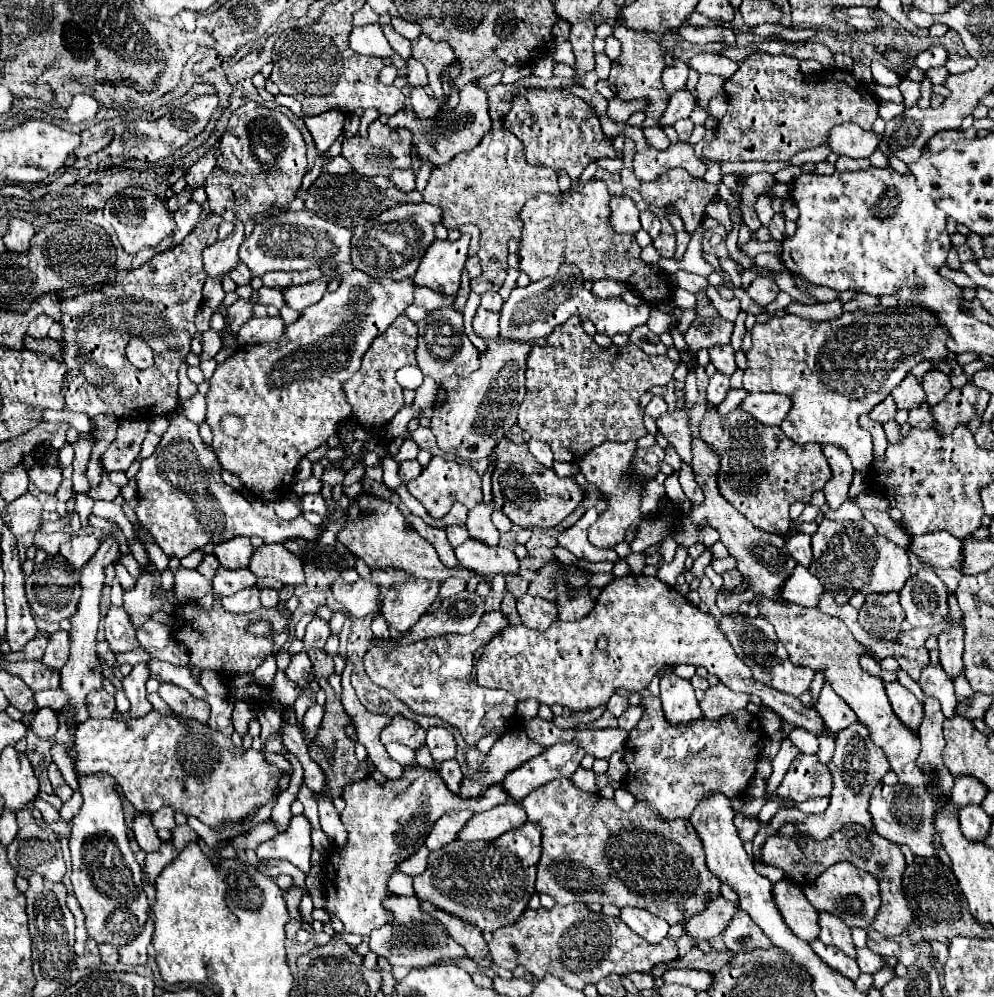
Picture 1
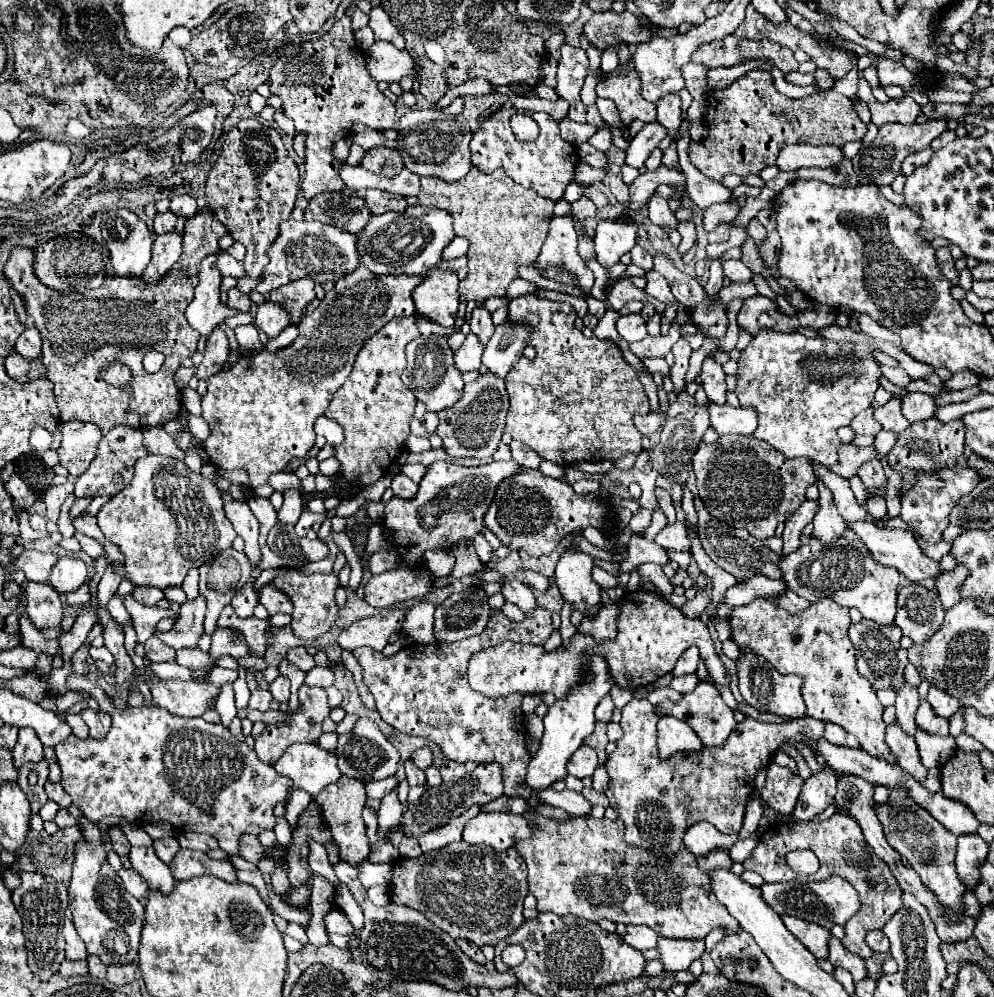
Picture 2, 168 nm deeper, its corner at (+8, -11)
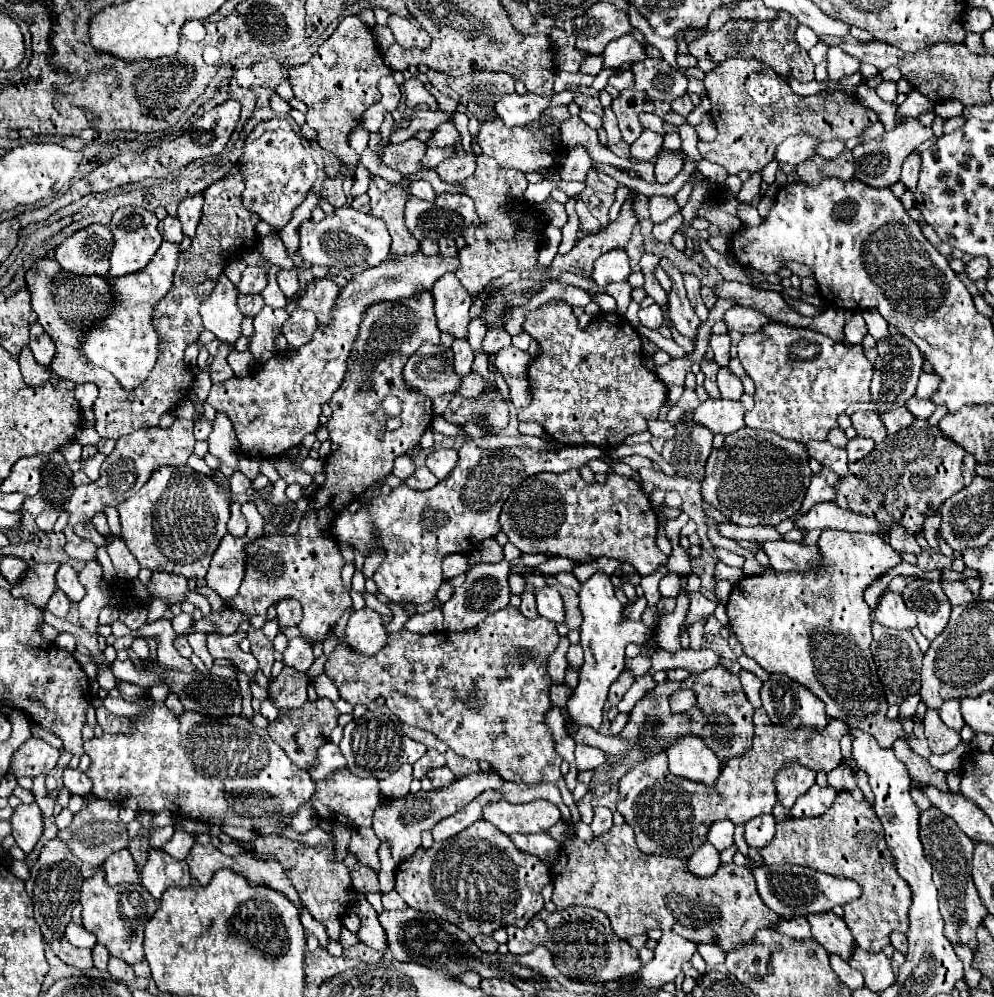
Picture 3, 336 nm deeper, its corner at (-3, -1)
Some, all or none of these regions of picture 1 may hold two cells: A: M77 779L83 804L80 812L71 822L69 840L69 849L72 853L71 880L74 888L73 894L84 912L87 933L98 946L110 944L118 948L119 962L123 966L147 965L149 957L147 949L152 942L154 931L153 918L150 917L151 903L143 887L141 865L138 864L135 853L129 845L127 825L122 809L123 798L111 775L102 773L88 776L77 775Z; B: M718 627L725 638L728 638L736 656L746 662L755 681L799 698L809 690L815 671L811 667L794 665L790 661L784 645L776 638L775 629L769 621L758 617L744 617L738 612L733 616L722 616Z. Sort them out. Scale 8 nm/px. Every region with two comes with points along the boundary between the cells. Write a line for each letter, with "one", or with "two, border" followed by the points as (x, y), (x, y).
A: two, border (150, 917), (142, 930), (133, 939), (118, 948)
B: one

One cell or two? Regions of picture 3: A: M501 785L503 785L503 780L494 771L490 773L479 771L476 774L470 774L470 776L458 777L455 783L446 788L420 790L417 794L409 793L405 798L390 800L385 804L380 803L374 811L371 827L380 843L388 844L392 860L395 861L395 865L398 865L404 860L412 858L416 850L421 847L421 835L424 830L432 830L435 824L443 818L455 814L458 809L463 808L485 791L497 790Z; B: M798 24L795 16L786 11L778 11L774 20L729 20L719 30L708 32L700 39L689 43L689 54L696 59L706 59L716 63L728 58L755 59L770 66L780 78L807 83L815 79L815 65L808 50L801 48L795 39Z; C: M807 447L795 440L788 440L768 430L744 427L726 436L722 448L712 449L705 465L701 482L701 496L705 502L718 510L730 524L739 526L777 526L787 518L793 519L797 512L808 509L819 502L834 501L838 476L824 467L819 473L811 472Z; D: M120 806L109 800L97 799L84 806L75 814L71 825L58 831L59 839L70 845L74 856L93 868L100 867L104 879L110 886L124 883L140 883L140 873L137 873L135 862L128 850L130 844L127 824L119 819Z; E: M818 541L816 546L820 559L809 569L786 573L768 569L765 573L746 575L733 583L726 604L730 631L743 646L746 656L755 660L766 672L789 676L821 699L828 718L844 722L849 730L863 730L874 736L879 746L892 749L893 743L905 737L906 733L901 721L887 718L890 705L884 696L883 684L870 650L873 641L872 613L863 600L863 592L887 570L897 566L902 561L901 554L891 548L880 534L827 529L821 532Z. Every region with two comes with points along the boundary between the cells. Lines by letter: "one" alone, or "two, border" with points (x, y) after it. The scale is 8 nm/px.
A: one
B: one
C: two, border (814, 473), (807, 485), (799, 508), (800, 510)
D: two, border (127, 849), (119, 849), (111, 853), (100, 866)
E: one

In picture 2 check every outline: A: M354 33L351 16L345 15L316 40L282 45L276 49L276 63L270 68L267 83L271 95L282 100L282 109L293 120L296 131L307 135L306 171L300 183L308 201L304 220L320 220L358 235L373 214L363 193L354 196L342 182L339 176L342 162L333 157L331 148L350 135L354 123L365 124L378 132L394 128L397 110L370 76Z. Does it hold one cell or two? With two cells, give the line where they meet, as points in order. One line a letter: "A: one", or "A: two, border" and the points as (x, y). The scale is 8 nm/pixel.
A: two, border (346, 189), (315, 193), (307, 199)

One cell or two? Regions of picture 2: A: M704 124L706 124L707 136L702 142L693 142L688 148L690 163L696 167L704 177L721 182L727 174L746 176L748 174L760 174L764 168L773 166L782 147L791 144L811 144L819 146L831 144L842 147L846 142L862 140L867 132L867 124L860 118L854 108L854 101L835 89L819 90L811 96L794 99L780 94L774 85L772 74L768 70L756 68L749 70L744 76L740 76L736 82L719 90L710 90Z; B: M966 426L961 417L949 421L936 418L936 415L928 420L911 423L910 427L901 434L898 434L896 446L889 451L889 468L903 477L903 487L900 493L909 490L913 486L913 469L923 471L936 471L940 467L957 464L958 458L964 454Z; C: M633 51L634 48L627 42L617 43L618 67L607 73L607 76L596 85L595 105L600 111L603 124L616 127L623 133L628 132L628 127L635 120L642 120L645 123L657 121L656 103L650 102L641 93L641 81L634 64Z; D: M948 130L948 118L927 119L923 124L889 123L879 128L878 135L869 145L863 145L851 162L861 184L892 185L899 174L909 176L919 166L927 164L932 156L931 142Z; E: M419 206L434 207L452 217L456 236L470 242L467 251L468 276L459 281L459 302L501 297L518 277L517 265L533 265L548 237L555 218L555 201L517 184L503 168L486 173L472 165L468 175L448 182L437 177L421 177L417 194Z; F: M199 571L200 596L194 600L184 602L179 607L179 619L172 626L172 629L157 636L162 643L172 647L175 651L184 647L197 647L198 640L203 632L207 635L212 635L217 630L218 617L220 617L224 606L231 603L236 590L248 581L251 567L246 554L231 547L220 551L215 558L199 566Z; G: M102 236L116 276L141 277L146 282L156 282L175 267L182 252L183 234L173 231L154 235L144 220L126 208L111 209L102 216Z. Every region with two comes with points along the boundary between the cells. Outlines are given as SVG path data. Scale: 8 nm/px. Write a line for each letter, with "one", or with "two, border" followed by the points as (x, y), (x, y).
A: one
B: one
C: two, border (597, 97), (610, 99), (615, 105), (619, 119), (627, 127)
D: two, border (929, 147), (910, 153), (901, 162), (901, 172)
E: one
F: two, border (200, 594), (204, 597), (206, 603), (202, 621), (203, 631)
G: two, border (154, 235), (150, 249), (150, 258), (141, 276)

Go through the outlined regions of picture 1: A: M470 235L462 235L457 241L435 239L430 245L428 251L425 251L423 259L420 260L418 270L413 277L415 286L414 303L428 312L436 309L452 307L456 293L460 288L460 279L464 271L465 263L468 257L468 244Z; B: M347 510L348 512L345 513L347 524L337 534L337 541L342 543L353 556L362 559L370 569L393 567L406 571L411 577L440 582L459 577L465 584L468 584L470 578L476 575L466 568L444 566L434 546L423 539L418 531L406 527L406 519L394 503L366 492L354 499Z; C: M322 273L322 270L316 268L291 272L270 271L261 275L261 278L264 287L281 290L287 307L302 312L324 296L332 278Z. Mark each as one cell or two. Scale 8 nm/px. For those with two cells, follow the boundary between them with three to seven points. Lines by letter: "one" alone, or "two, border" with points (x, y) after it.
A: two, border (415, 286), (427, 286), (453, 298)
B: one
C: two, border (322, 276), (311, 282), (284, 287), (281, 290)

